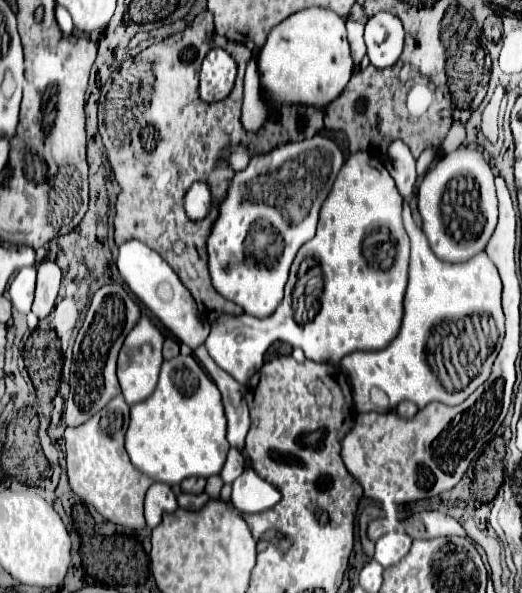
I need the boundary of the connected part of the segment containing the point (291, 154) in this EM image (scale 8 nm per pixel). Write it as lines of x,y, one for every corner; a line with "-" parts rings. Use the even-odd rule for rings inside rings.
314,136
310,140
278,146
268,154
252,156
248,168
234,176
228,198
222,202
220,216
214,222
214,230
208,238
208,264
212,284
224,298
242,306
246,314
258,318
266,318
276,310
284,294
290,264
296,252
314,238
320,206
326,200
342,164
344,154
336,142
324,136
-
250,256
264,256
266,264

